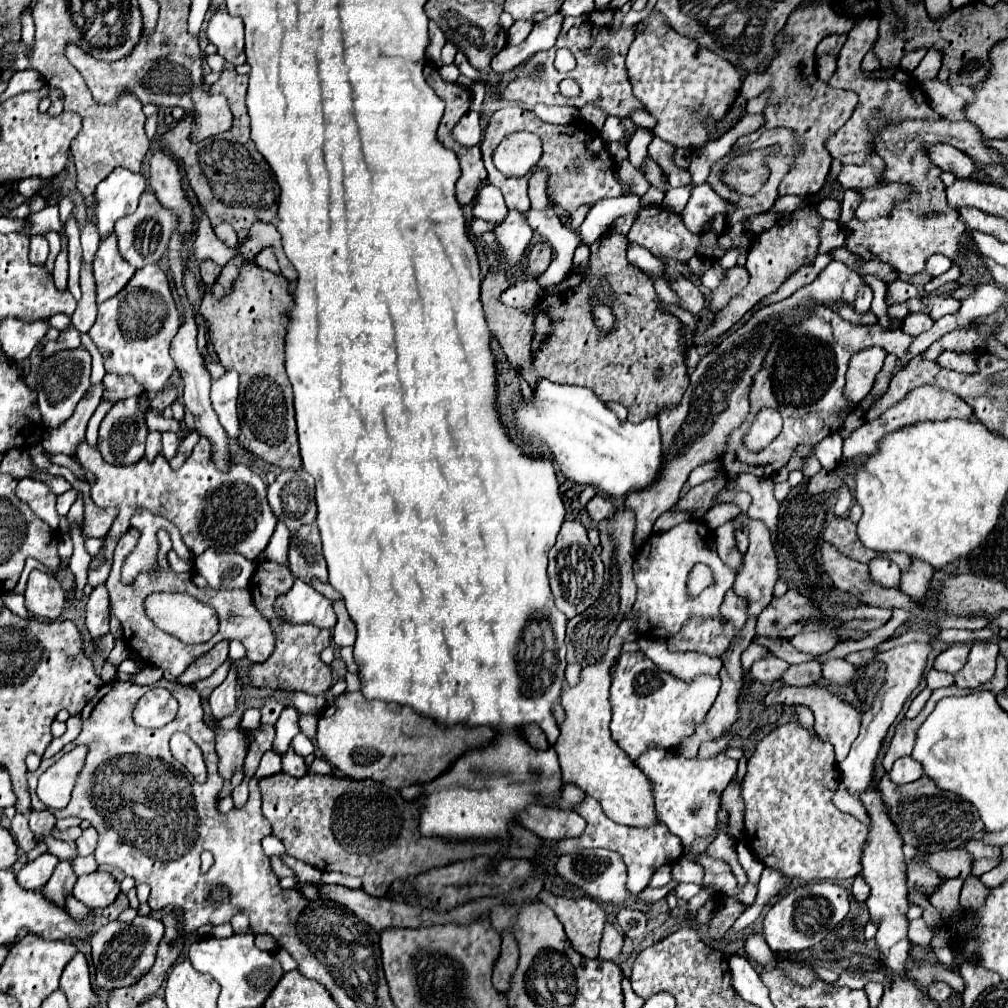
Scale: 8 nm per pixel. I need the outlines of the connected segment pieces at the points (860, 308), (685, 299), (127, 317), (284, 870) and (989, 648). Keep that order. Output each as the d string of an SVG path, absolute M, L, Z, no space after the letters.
M863 288L863 292L859 294L859 298L857 298L855 304L853 304L855 312L859 312L859 314L869 312L869 308L871 308L871 300L873 300L873 292L871 292L871 288Z
M679 278L677 282L671 284L671 288L681 298L681 308L685 308L693 314L699 314L707 306L707 298L699 290L699 286L695 282L691 282L689 278Z
M157 264L137 270L119 294L99 304L97 320L89 330L93 344L105 360L105 370L119 376L133 376L147 392L163 390L176 367L169 350L181 325L177 314L179 310L171 296L167 274Z
M271 856L269 858L271 860L271 868L273 868L273 872L275 872L275 876L277 878L285 878L285 876L295 876L295 872L291 870L291 868L287 868L277 856Z
M995 642L971 644L967 664L955 674L955 684L959 688L979 688L987 684L995 674L997 654L999 654L999 646Z

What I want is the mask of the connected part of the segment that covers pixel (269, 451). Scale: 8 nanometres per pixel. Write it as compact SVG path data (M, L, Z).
M243 266L231 296L223 300L205 294L201 314L209 324L215 352L225 370L239 374L239 446L279 468L301 468L295 432L291 382L285 374L285 334L293 296L289 282L259 266Z

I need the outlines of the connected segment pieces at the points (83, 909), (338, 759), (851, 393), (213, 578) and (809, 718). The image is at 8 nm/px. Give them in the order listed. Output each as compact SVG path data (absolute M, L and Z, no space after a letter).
M67 896L67 910L71 910L71 918L91 918L95 910L89 910L83 902L75 900L73 896Z
M357 690L357 692L343 692L341 696L337 696L337 700L331 706L327 706L321 712L319 730L317 730L317 748L321 756L347 778L355 778L355 780L371 778L375 782L381 782L385 786L399 790L403 786L417 784L419 780L429 782L437 778L467 748L477 748L481 744L487 744L491 736L493 736L491 728L465 728L465 726L439 728L433 720L415 714L407 706L387 704L387 702L377 702L377 700L367 702L363 694Z
M867 348L857 352L855 358L851 358L849 370L847 370L845 394L853 406L871 392L875 376L883 368L885 358L887 358L887 352L883 348Z
M205 550L195 560L195 572L207 580L213 590L245 590L255 574L257 563L239 554L217 554Z
M794 706L794 713L797 713L798 721L802 724L813 736L816 736L814 730L814 716L812 711L803 706Z

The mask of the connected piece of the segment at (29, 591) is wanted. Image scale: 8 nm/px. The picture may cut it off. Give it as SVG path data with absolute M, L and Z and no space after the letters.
M33 570L33 572L29 574L27 588L25 588L25 608L27 608L33 616L55 620L55 618L61 614L63 604L65 604L65 592L61 590L59 582L57 582L55 578L49 578L49 576L47 576L45 572L41 572L41 570Z

